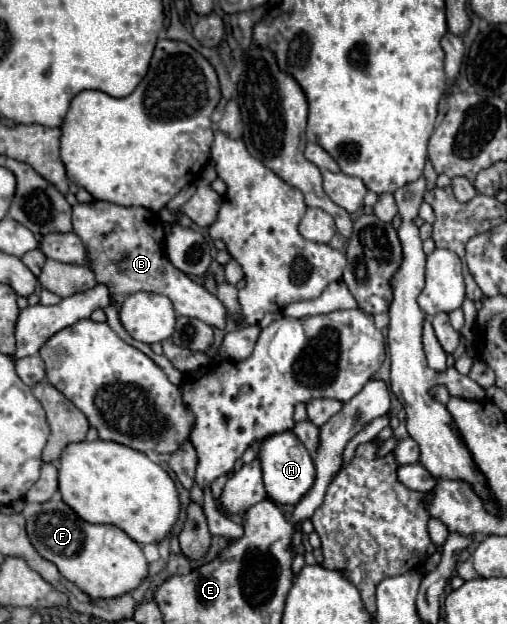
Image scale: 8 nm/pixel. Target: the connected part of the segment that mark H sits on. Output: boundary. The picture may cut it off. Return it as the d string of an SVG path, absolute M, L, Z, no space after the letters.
M291 430L279 432L279 434L273 434L273 436L265 438L261 448L259 448L257 458L259 458L261 470L263 470L265 490L267 490L269 498L277 504L297 504L315 480L313 458L309 456L303 442Z

